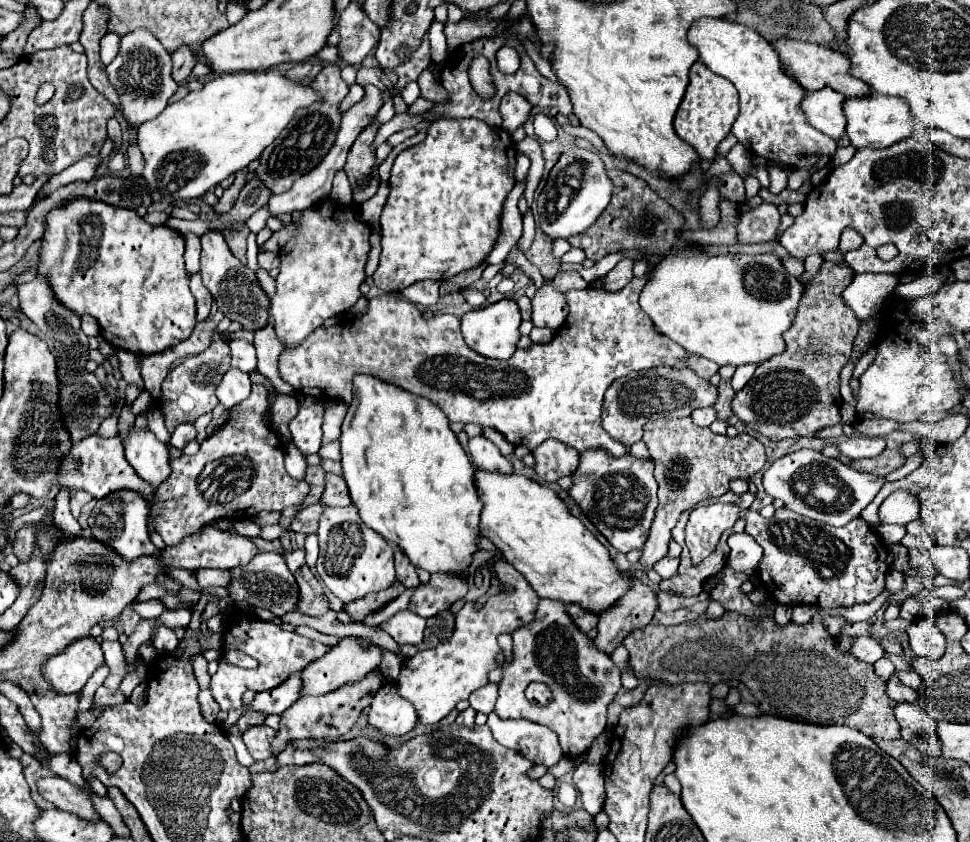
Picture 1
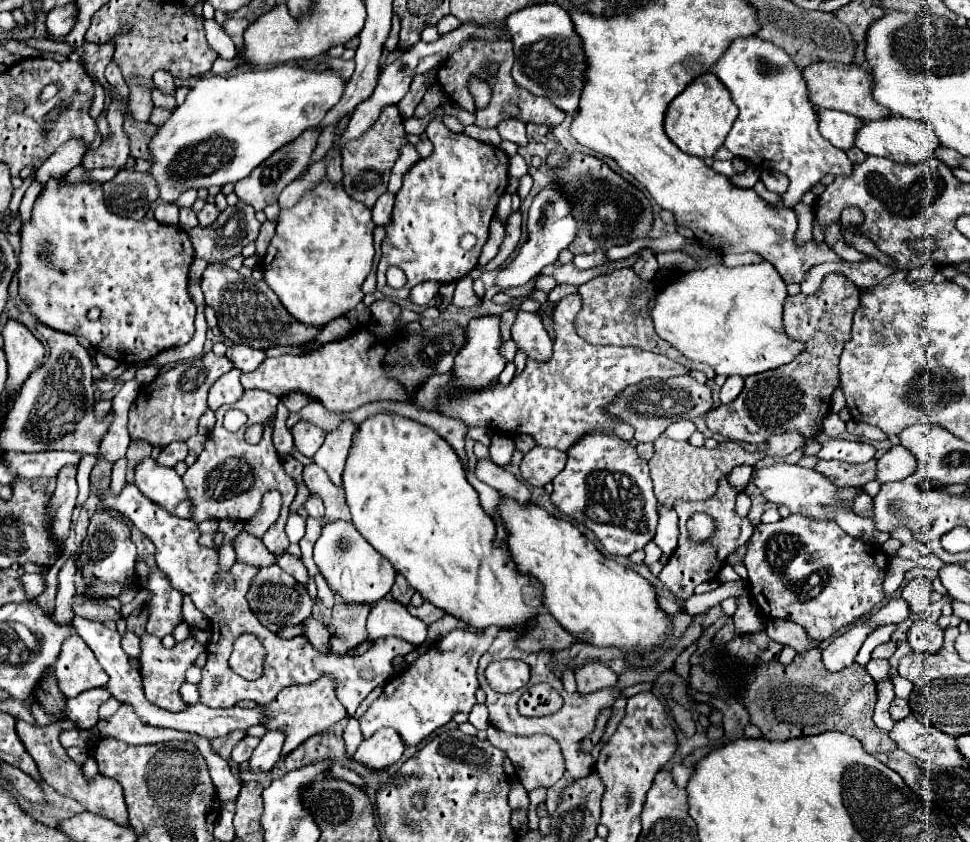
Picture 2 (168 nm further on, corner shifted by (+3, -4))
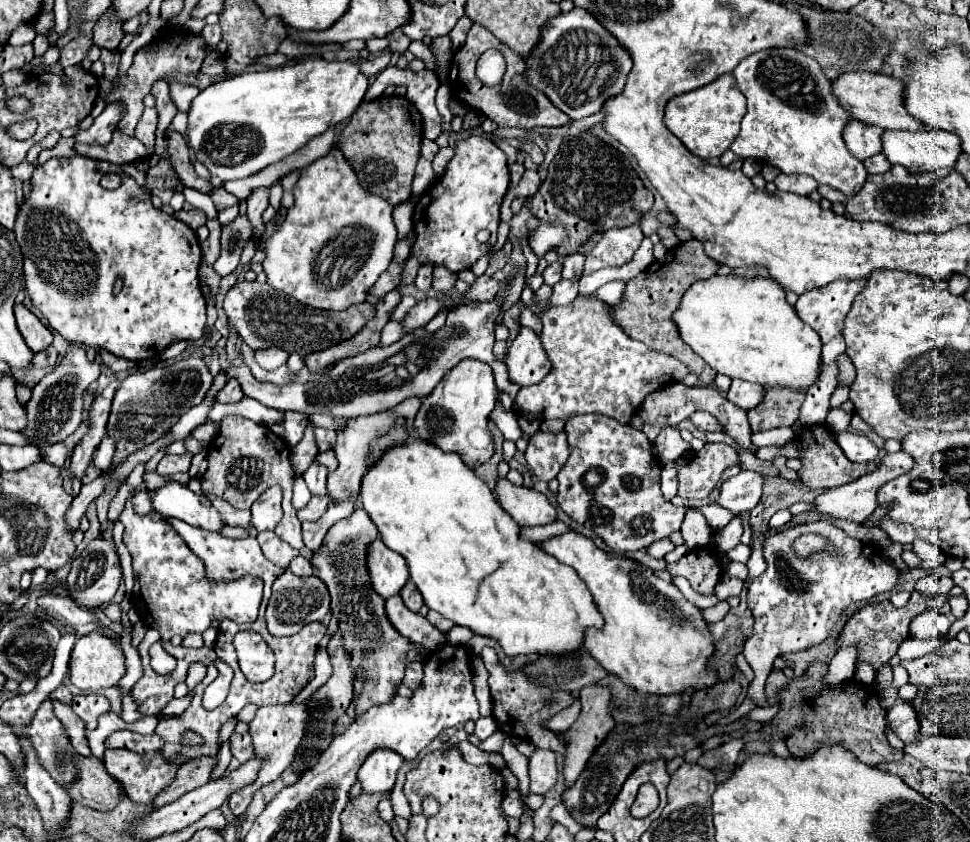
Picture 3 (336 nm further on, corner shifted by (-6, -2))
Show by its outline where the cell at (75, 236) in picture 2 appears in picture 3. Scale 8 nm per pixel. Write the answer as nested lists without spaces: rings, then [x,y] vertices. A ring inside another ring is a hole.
[[[75,154],[71,158],[51,158],[45,164],[41,164],[39,168],[35,168],[35,172],[31,176],[31,182],[33,182],[33,190],[31,190],[29,198],[25,198],[23,206],[19,208],[17,222],[15,222],[15,234],[17,234],[17,242],[19,242],[23,258],[25,258],[25,284],[27,284],[25,288],[27,288],[27,294],[29,294],[33,306],[39,308],[41,314],[47,318],[47,322],[53,330],[57,330],[67,342],[105,348],[119,358],[127,358],[127,360],[135,360],[135,362],[159,356],[173,342],[199,340],[203,336],[205,296],[201,294],[201,286],[199,286],[199,266],[201,266],[201,256],[203,254],[201,254],[199,240],[197,240],[197,234],[195,234],[193,228],[189,228],[185,222],[177,220],[175,216],[153,208],[149,194],[141,194],[141,190],[137,190],[135,180],[129,180],[123,174],[121,166],[115,166],[115,164],[109,164],[109,162],[97,162],[97,160],[79,156],[79,154]],[[107,172],[115,172],[115,174],[121,176],[121,186],[117,190],[101,188],[99,180]],[[117,280],[121,280],[121,290],[115,294]]]

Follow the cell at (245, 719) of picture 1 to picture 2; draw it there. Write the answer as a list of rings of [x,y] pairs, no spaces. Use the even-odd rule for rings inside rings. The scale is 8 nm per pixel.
[[[236,730],[236,732],[230,732],[228,736],[222,736],[222,738],[216,738],[216,740],[210,740],[210,748],[214,752],[218,752],[224,760],[230,760],[230,752],[232,748],[246,736],[244,730]]]

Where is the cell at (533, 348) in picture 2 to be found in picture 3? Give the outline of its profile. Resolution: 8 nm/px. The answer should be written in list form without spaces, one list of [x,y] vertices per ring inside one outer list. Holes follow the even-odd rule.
[[[521,326],[517,338],[511,342],[505,364],[511,382],[517,382],[521,386],[541,382],[543,376],[551,370],[551,362],[543,348],[541,336],[527,326]]]

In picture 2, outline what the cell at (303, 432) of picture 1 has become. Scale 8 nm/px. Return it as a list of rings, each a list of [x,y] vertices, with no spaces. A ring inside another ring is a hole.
[[[298,422],[290,432],[292,432],[296,448],[308,458],[312,458],[318,452],[326,436],[322,428],[316,428],[316,424],[308,424],[308,422]]]

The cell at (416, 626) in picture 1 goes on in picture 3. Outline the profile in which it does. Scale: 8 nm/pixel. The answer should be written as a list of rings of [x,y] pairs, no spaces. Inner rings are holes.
[[[391,596],[385,602],[385,612],[387,612],[387,618],[393,624],[393,628],[401,636],[409,638],[411,642],[419,642],[419,644],[427,646],[429,650],[435,650],[439,644],[443,644],[443,634],[433,624],[429,624],[427,618],[411,612],[403,604],[401,596]]]

